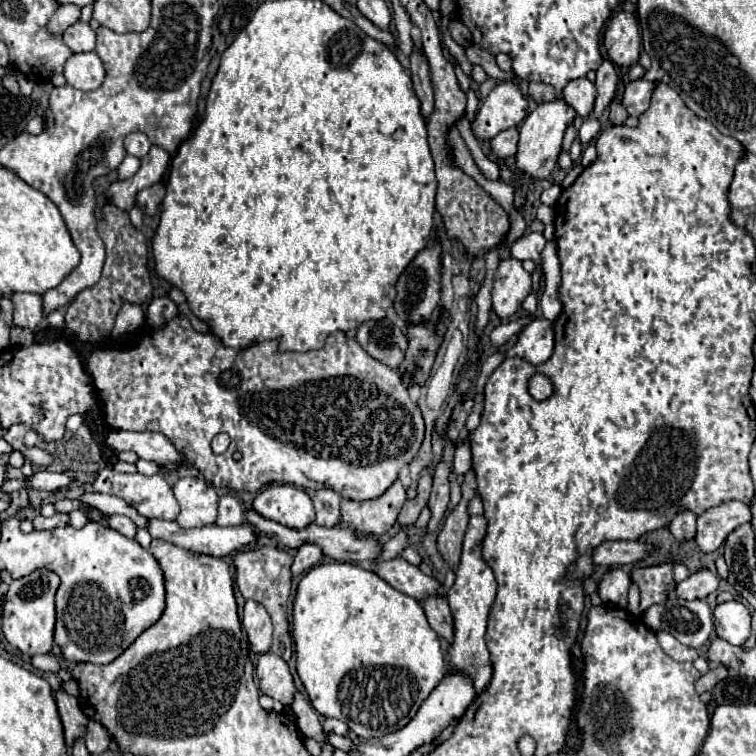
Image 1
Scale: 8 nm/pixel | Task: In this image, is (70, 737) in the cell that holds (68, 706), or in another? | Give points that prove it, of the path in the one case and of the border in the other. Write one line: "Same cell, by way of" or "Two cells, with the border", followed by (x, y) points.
Same cell, by way of (71, 722)

